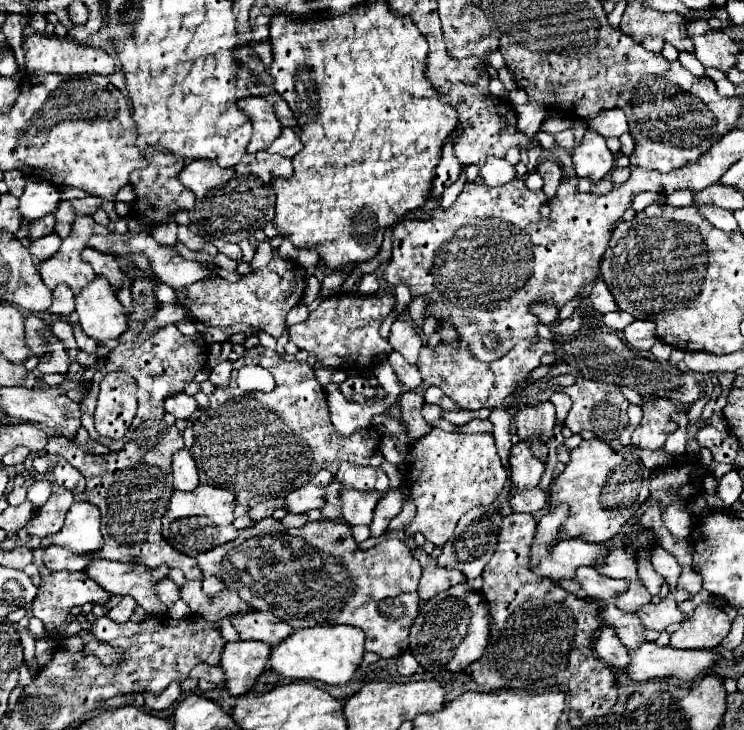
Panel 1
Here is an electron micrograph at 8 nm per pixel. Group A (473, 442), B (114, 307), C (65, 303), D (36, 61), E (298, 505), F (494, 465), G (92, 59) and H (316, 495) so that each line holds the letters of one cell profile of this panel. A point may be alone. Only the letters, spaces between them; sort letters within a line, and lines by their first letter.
A F
B
C
D G
E H

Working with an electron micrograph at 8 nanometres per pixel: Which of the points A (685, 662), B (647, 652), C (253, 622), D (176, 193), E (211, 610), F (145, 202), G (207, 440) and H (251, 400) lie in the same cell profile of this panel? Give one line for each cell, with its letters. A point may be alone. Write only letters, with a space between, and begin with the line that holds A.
A B
C
D F
E
G H

